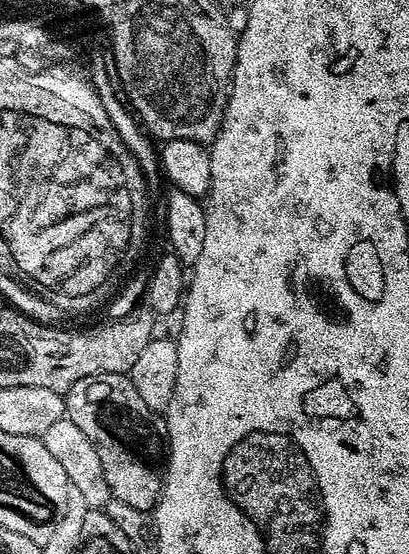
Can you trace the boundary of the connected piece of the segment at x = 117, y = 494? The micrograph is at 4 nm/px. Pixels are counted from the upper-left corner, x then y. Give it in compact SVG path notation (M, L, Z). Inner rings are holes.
M98 374L77 380L65 391L65 414L81 428L101 456L101 468L116 502L154 511L163 495L165 459L169 453L167 419L145 404L127 374Z

